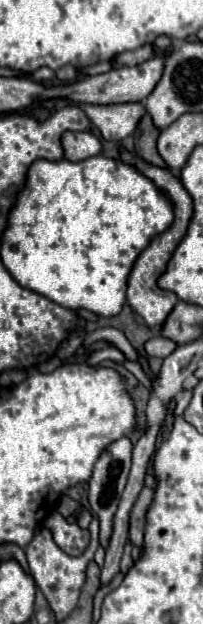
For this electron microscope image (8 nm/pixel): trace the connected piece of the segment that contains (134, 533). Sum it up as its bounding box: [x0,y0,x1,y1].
[129,487,153,547]

